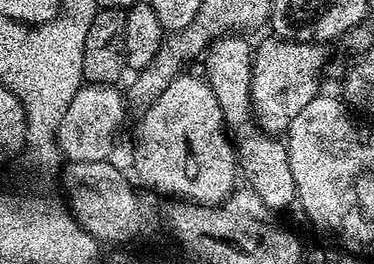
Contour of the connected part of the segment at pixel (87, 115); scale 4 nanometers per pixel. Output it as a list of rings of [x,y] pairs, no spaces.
[[[84,84],[76,92],[66,113],[60,120],[56,133],[56,143],[61,155],[77,162],[86,164],[90,162],[107,161],[114,148],[114,138],[124,120],[126,112],[126,100],[123,93],[116,90],[115,85]]]

